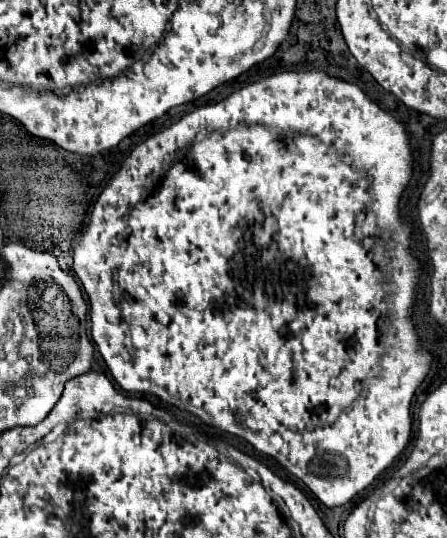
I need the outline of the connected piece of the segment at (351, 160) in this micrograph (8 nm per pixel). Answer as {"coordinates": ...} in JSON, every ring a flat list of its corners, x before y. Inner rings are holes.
{"coordinates":[[307,70,307,72,281,71,281,74,273,74,269,78,257,80,253,84,241,88,239,92,233,92,225,100,199,107,193,112,187,113,179,122,169,126,167,130,147,138,143,144,139,144,129,154,129,158,123,162,121,170,111,178,111,182,105,186,105,190,97,198,97,202,93,206,91,220,81,236,81,242,73,250,73,260,75,260,73,270,75,270,77,278,81,280,85,292,89,296,89,304,91,304,91,336,93,336,101,356,105,358,107,368,109,368,111,376,115,378,115,382,127,392,155,394,161,400,165,400,177,408,189,410,191,414,199,416,203,422,207,422,211,426,217,426,229,434,245,438,259,452,273,456,291,474,301,478,307,484,307,488,317,496,317,500,321,500,325,506,335,508,335,506,347,504,357,492,367,488,377,478,377,474,381,474,385,468,389,468,393,464,393,460,407,446,409,434,411,434,411,414,409,414,411,398,413,398,417,386,427,376,429,364,431,364,431,354,421,350,419,336,415,334,415,328,409,320,411,302,413,302,415,286,417,286,417,274,420,273,422,267,421,261,412,254,412,229,410,226,405,226,397,214,397,202,399,202,399,196,401,196,403,188,407,186,409,178,411,178,411,150,409,150,409,140,407,140,405,128,393,116,389,116,385,110,381,110,375,102,371,102,357,84,349,84,339,78,327,76,323,72,315,72,315,70]]}

